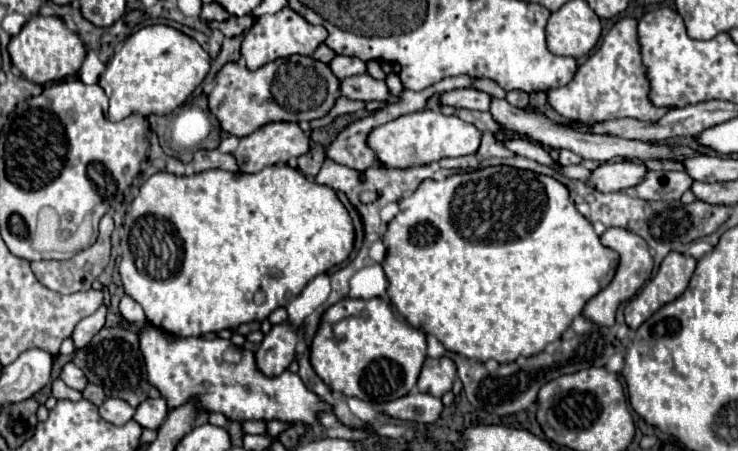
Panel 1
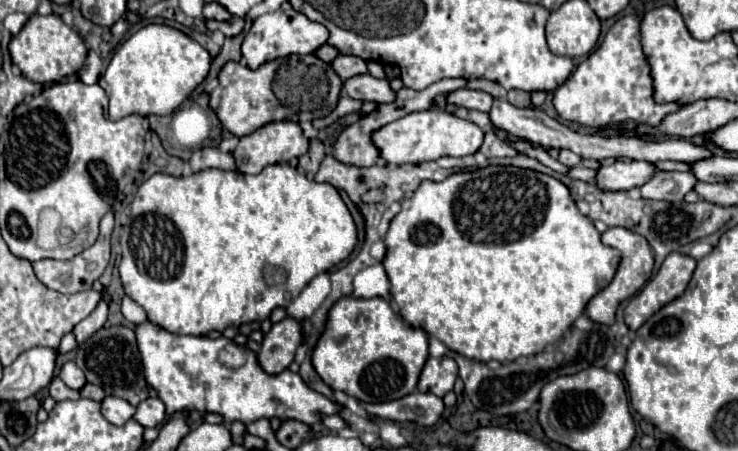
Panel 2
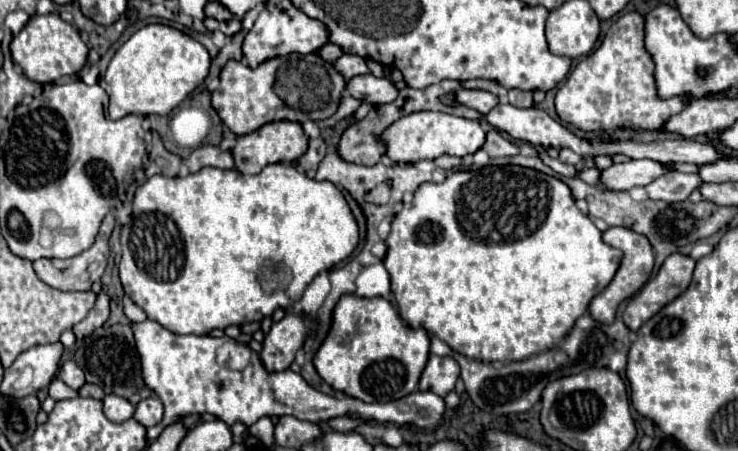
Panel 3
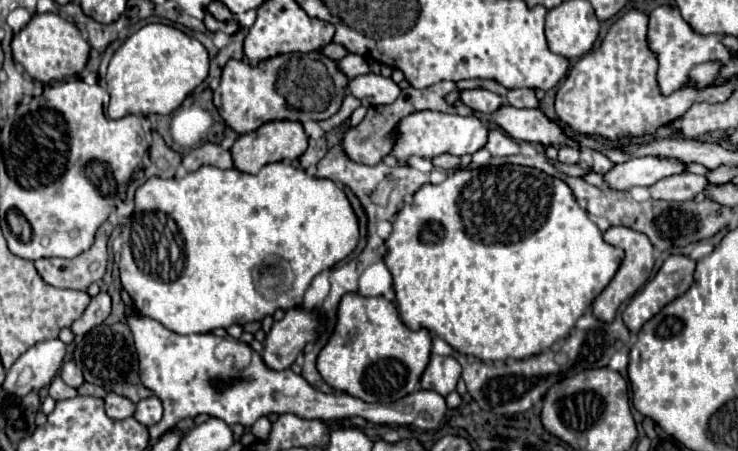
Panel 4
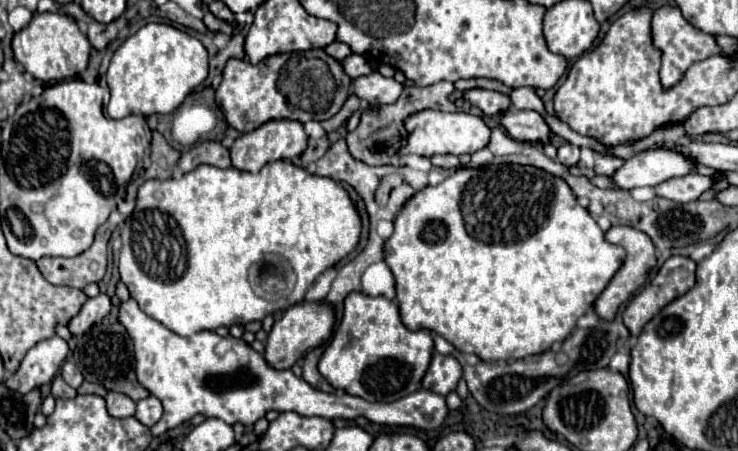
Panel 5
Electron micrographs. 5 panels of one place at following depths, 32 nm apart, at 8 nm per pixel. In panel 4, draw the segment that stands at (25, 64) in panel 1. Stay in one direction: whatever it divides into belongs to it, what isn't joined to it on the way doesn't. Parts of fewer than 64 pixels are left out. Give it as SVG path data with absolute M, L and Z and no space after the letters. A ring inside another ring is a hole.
M34 14L32 20L12 38L12 54L24 70L40 82L62 80L66 76L76 76L84 70L90 54L90 44L82 38L74 22L62 18L60 14Z

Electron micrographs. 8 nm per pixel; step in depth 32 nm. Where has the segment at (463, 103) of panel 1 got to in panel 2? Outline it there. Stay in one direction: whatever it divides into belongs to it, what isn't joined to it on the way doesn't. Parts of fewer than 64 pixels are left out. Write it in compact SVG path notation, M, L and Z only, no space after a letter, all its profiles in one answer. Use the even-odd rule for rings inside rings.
M460 88L456 92L448 94L448 104L454 106L464 106L464 108L472 108L472 110L480 110L480 112L490 112L492 104L494 104L494 96L490 96L488 92L480 92L480 90L470 90L470 88Z

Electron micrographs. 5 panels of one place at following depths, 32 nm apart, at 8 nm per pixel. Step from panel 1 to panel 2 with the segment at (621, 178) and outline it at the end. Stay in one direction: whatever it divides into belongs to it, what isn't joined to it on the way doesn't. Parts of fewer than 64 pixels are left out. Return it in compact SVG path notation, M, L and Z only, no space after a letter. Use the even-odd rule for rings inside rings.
M646 160L614 162L612 166L602 166L596 176L596 184L602 190L630 190L646 184L660 170ZM582 165L570 167L568 175L570 178L579 179L584 182L593 183L597 170L586 168Z

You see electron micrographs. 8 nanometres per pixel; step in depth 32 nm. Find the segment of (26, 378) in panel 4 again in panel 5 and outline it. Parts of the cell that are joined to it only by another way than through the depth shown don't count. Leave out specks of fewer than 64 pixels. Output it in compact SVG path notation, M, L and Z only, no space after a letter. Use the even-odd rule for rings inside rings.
M52 336L48 340L42 340L24 356L20 368L6 380L6 384L22 394L32 388L40 388L56 376L66 356L68 342L64 338Z

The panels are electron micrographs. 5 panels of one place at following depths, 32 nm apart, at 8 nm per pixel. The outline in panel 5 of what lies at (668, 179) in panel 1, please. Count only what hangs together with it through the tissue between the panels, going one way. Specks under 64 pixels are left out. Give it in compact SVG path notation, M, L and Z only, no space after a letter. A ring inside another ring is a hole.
M692 174L692 176L684 176L684 178L658 184L656 194L668 200L676 200L676 202L692 202L692 200L698 200L704 192L708 192L712 184L714 184L712 178Z

